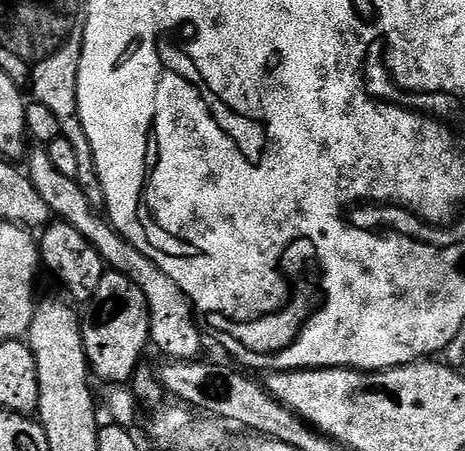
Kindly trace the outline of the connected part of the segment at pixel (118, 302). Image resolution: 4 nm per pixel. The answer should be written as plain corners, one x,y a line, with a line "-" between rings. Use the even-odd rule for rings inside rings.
107,270
100,278
100,286
96,286
96,294
87,300
80,312
82,326
82,341
86,351
86,360
90,363
91,373
102,380
107,380
107,385
122,386
134,377
134,372
139,368
142,351
148,348
150,334
150,317
146,314
146,299
141,290
124,273

